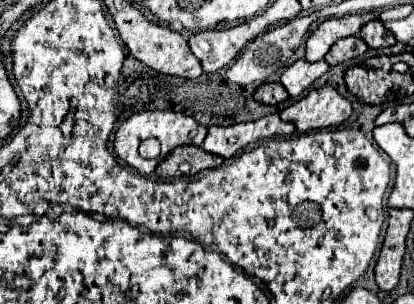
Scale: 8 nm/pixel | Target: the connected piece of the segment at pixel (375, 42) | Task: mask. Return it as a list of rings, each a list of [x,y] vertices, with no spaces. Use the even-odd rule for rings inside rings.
[[[372,20],[362,28],[362,40],[368,44],[368,48],[386,48],[386,46],[394,46],[396,40],[390,34],[390,30],[384,28],[382,22]]]

